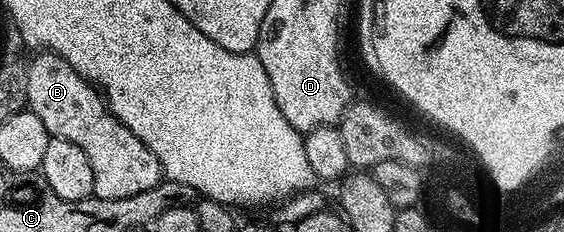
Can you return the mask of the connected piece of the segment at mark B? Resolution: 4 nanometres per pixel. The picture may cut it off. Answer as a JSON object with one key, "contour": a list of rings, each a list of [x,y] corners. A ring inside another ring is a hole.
{"contour":[[[45,50],[39,51],[38,56],[28,63],[28,98],[26,99],[29,111],[44,122],[51,137],[59,136],[68,142],[76,142],[80,150],[84,150],[89,164],[92,166],[92,182],[94,183],[94,196],[100,200],[119,200],[132,198],[132,194],[144,194],[144,190],[152,190],[162,181],[162,167],[128,130],[107,109],[105,99],[101,92],[90,81],[84,79],[62,56]]]}

